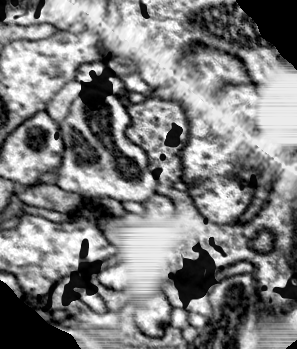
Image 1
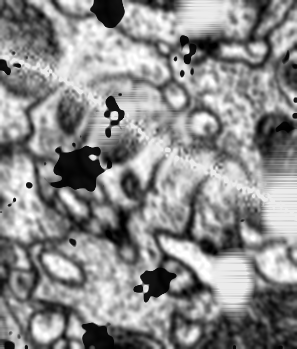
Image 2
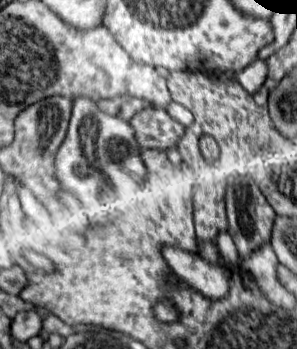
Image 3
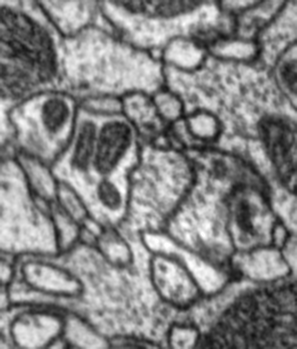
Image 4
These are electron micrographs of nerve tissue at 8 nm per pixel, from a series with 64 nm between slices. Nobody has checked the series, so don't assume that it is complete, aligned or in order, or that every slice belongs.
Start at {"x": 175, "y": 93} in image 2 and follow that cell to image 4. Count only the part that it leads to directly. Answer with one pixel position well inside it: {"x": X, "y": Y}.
{"x": 171, "y": 108}

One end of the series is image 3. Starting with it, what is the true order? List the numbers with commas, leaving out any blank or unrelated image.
3, 2, 4, 1

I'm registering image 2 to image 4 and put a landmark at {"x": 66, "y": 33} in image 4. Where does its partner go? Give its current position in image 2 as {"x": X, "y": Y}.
{"x": 73, "y": 19}

